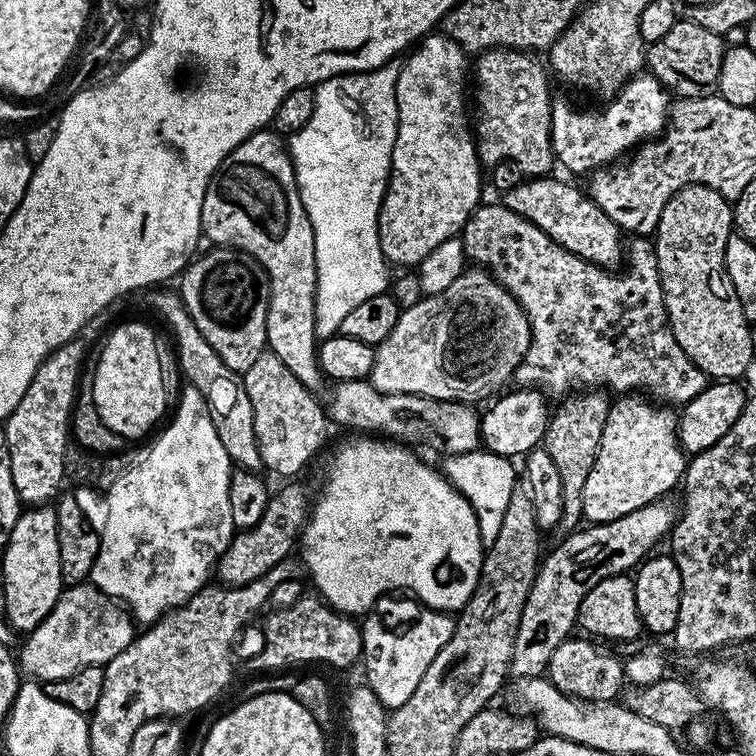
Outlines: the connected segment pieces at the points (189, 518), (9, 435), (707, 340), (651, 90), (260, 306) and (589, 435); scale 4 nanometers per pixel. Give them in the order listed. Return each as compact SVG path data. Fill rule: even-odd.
M185 387L185 392L180 396L180 405L176 408L176 417L168 424L168 429L157 438L152 444L152 449L144 456L144 461L137 468L128 468L112 485L108 488L108 493L104 496L104 513L100 516L98 531L100 534L100 549L98 558L94 560L90 582L100 592L111 596L113 600L126 606L133 621L140 626L151 626L157 620L163 620L165 616L180 608L195 592L209 583L208 575L213 575L215 566L220 561L220 556L228 549L234 535L232 519L230 518L230 478L234 471L234 465L228 459L226 450L222 447L222 441L218 438L218 430L214 430L214 422L208 413L206 402L202 394L194 387Z
M77 338L70 341L69 344L54 349L36 367L36 373L30 386L26 386L26 394L18 402L16 409L3 421L2 431L6 434L6 442L10 450L10 474L14 478L14 486L17 494L20 495L21 505L44 506L55 501L61 495L60 483L65 483L66 480L64 455L68 453L70 447L72 406L76 402L76 389L80 383L80 373L85 367L82 341L83 339Z
M688 184L668 199L654 233L656 265L668 315L667 325L690 362L694 362L694 366L698 366L698 370L702 370L713 381L739 381L740 375L752 364L754 328L742 310L742 302L726 270L726 242L734 232L732 209L733 205L722 194L718 194L718 190L705 184Z
M650 74L633 76L609 100L612 101L605 108L598 109L597 112L579 112L570 101L553 99L552 155L557 165L560 163L568 172L591 174L599 169L615 165L621 158L627 157L633 150L641 147L645 142L659 137L665 131L670 115L670 93Z
M223 246L211 250L205 256L197 255L184 269L178 280L178 291L190 318L194 318L194 326L202 330L202 338L214 346L218 358L232 372L243 374L266 351L270 282L264 267L250 254Z
M588 390L583 394L569 395L563 401L565 404L557 412L555 409L551 413L548 428L544 431L542 447L548 451L554 466L558 468L558 478L562 478L564 509L562 510L559 531L564 534L577 531L582 524L584 514L582 489L586 486L586 478L590 478L590 470L594 470L594 458L598 458L602 430L606 426L610 407L610 400L607 398L609 399L600 390Z

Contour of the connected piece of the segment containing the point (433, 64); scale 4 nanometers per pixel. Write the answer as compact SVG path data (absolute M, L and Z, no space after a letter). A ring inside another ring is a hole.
M443 34L423 37L407 56L408 61L401 63L396 87L398 134L392 151L392 175L380 207L380 245L392 266L420 265L430 250L463 229L482 200L482 165L476 154L470 112L464 109L469 57Z

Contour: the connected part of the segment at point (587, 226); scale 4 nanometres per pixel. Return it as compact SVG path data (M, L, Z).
M545 174L525 178L521 184L503 193L504 207L514 210L514 214L538 226L538 230L542 230L551 240L558 242L578 258L597 264L600 268L615 269L619 265L616 263L619 260L621 263L626 252L625 241L620 241L621 229L594 203L591 196L581 189L580 193L574 185L567 184L564 180L551 180L550 177L551 175Z

